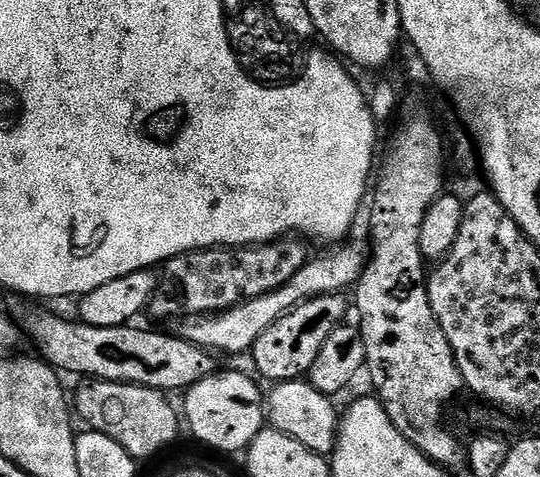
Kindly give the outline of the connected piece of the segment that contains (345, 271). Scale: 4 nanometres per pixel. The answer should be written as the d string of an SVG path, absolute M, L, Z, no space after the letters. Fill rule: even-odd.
M343 241L331 245L322 255L311 257L310 261L276 292L260 296L256 300L248 300L244 304L225 310L222 314L201 314L198 318L183 318L177 323L176 333L179 338L202 347L203 350L222 354L242 354L253 351L256 340L265 330L272 328L276 320L280 320L300 304L318 298L321 294L342 294L353 287L366 267L368 250L358 242ZM219 350L219 351L218 351Z

